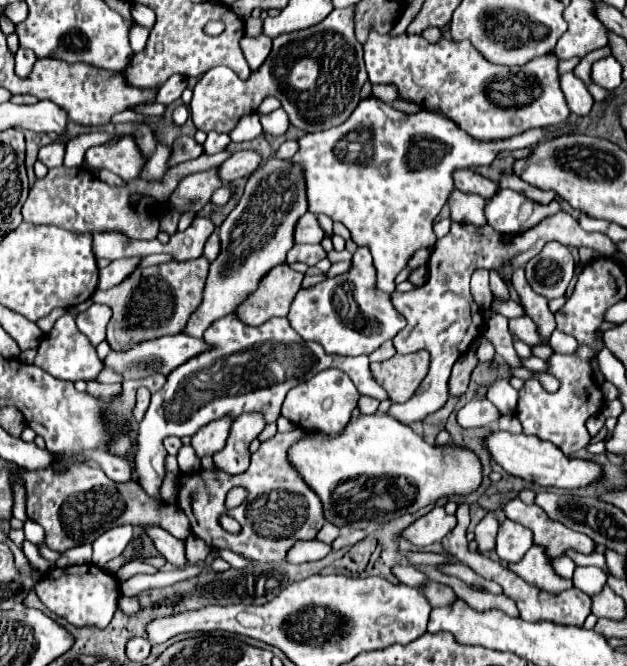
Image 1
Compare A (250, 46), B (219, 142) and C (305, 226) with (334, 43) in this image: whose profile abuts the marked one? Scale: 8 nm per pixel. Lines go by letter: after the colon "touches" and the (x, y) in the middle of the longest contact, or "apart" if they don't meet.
A: touches (266, 58)
B: touches (218, 132)
C: apart

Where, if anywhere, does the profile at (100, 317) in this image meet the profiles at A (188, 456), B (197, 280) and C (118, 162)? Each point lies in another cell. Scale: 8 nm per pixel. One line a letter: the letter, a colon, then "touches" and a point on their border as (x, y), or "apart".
A: apart
B: touches (110, 316)
C: apart

